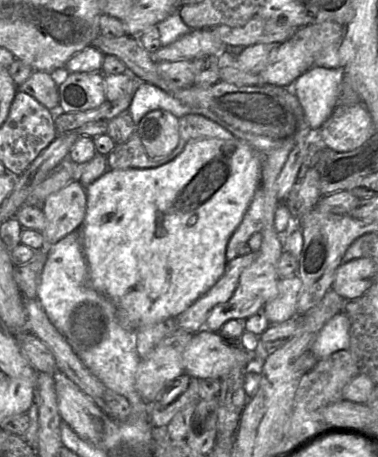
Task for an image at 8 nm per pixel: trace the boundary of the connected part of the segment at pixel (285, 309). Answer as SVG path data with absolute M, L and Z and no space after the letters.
M298 275L281 278L277 295L264 306L271 325L284 323L297 315L297 301L302 282Z

